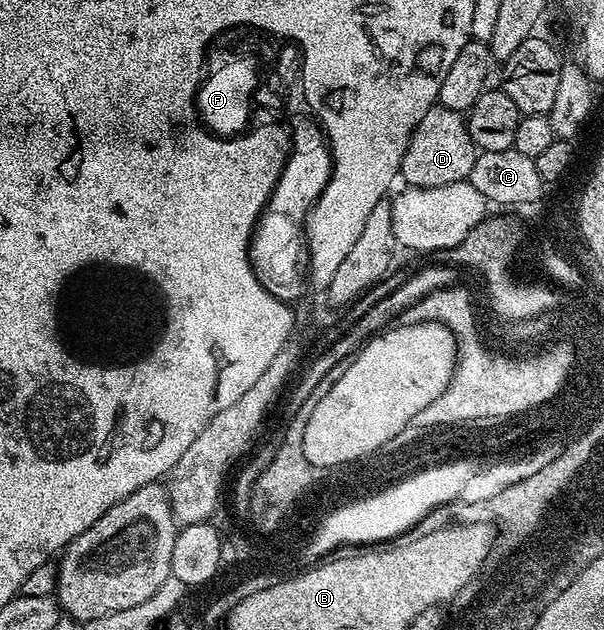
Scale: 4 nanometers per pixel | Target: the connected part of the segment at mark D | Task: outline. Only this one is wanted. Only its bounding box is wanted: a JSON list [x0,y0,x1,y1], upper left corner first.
[399,104,477,189]

